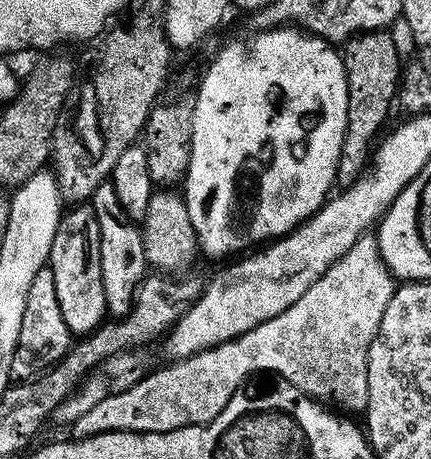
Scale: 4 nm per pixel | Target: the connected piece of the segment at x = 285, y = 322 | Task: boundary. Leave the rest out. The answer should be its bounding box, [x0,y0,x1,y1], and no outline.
[70,233,394,439]

